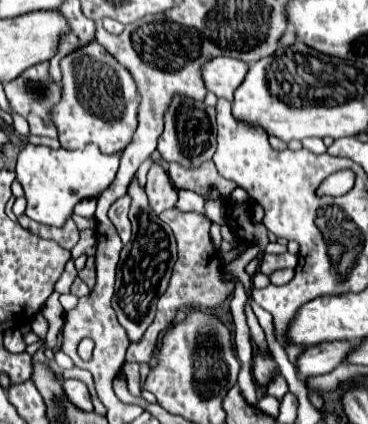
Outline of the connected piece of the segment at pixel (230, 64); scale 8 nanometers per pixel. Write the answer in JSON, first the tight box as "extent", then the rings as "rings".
{"extent":[203,58,249,102],"rings":[[[215,58],[203,66],[203,80],[209,92],[213,92],[217,98],[227,98],[231,102],[235,90],[245,80],[247,70],[249,66],[243,64],[243,60]]]}

